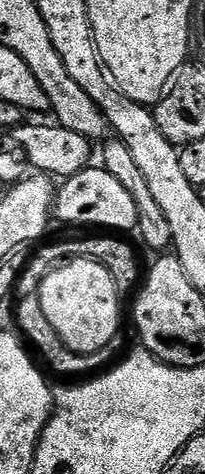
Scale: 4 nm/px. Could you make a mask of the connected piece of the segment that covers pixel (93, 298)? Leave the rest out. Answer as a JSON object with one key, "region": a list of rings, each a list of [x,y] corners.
{"region":[[[80,258],[64,261],[47,273],[37,293],[49,324],[73,352],[92,354],[116,341],[121,295],[113,276],[101,264]]]}

